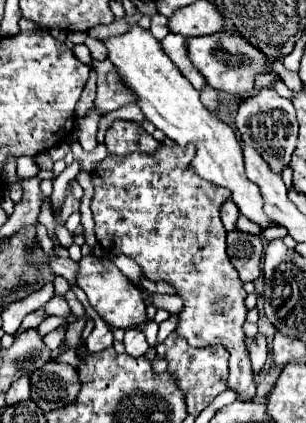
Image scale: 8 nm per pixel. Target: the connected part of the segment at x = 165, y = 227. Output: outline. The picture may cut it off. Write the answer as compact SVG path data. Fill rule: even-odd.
M161 145L155 153L129 153L129 155L107 155L91 173L95 195L91 199L91 211L95 219L95 235L99 245L109 255L127 255L135 259L143 275L151 281L169 283L175 293L183 299L183 309L177 313L179 321L175 333L183 337L191 347L203 347L211 343L223 345L231 355L231 379L229 389L235 389L241 399L255 397L255 381L251 359L245 345L243 323L245 323L245 289L239 273L231 265L225 251L225 227L219 219L219 207L227 201L227 191L215 187L205 179L199 179L191 171L191 147L167 147Z

